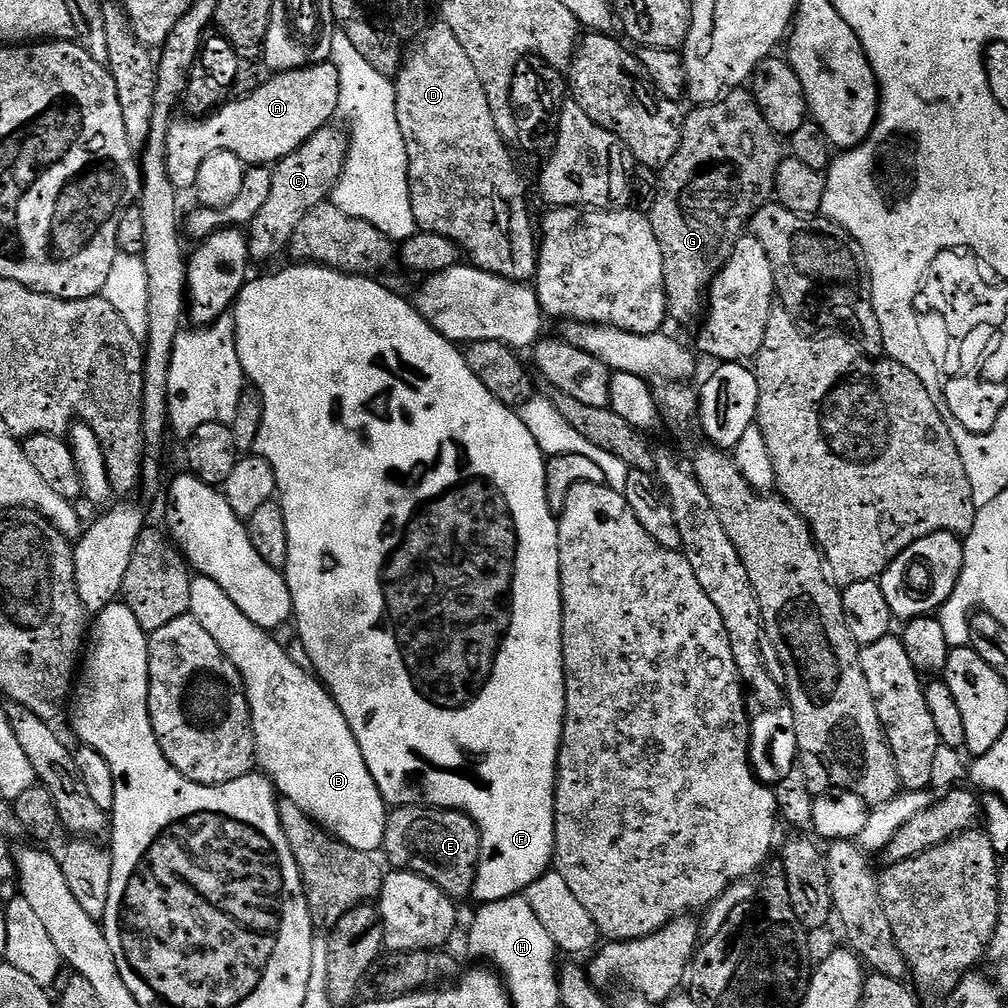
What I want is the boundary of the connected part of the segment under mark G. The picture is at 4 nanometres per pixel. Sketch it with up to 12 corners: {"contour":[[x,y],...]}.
{"contour":[[751,91],[684,118],[650,209],[668,314],[692,320],[781,137]]}

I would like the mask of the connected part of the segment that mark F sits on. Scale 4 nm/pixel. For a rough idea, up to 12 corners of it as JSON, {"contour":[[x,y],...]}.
{"contour":[[379,279],[234,305],[296,635],[389,806],[556,852],[546,457]]}

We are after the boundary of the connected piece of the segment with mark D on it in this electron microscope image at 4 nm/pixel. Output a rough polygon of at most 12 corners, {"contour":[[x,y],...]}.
{"contour":[[454,30],[394,83],[416,227],[528,284],[538,236]]}

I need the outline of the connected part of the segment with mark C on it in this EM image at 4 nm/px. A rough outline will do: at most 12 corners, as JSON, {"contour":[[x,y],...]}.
{"contour":[[329,124],[276,162],[246,232],[255,263],[285,255],[331,197],[349,135]]}

